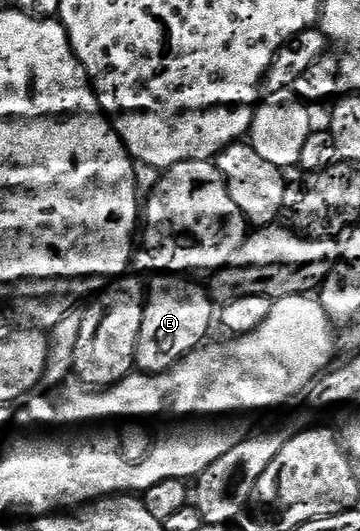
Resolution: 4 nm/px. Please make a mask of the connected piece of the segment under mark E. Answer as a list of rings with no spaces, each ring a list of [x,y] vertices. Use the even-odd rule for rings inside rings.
[[[169,271],[163,272],[161,275],[158,275],[158,278],[153,282],[149,282],[147,291],[146,291],[146,306],[144,307],[144,323],[140,323],[140,339],[136,343],[136,355],[134,356],[135,366],[141,372],[144,373],[162,373],[165,369],[170,369],[171,366],[175,365],[179,359],[182,357],[187,357],[191,351],[199,348],[207,340],[206,336],[210,333],[210,328],[213,325],[216,325],[216,305],[214,309],[214,301],[210,298],[210,293],[201,285],[198,281],[193,281],[193,276],[190,275],[179,275],[177,273],[171,273]]]

